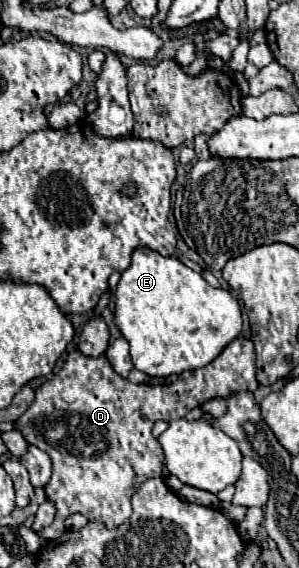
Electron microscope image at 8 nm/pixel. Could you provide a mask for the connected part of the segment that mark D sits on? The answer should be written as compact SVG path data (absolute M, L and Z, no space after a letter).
M249 338L233 340L211 364L199 370L183 372L173 384L133 384L115 374L107 356L85 356L79 350L67 354L63 368L35 390L35 402L17 418L17 428L29 444L47 452L53 462L53 476L45 486L47 498L55 504L55 520L43 528L39 536L53 540L63 532L63 522L69 514L83 514L87 520L103 522L107 528L121 526L131 516L131 494L147 480L163 474L163 450L151 434L157 420L179 420L191 408L199 408L211 398L227 398L235 392L255 392L259 386L255 378L255 350Z

